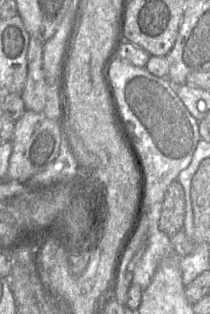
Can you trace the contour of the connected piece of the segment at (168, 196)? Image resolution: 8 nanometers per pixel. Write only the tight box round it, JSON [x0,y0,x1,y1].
[159,180,185,238]

